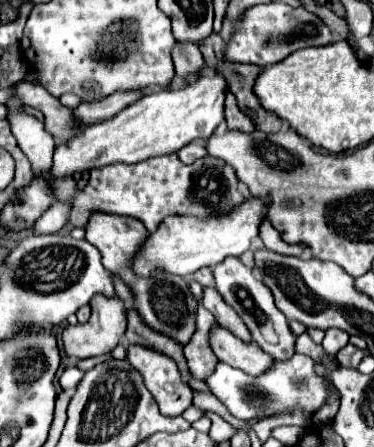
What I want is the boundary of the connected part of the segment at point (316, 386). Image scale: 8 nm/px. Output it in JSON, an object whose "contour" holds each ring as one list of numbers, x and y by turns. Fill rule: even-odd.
{"contour":[[294,354,288,360,274,360,274,364,256,378,220,362,204,382,208,390,228,408,228,412,240,420,262,420,294,410,302,410,304,414,312,416,330,398,328,382,320,374,316,374,314,362,304,354]]}

